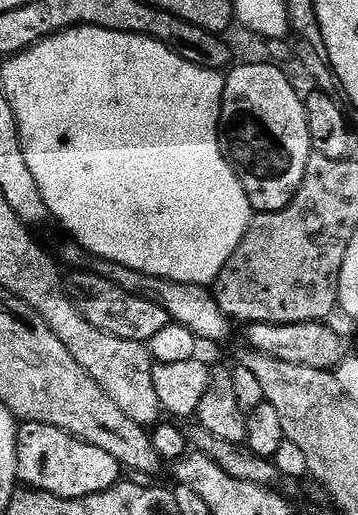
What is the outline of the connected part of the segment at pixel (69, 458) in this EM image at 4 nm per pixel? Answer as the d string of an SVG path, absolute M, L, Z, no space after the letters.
M21 423L17 429L17 477L26 488L78 499L111 489L122 478L123 468L111 453L87 445L63 429L42 423Z

